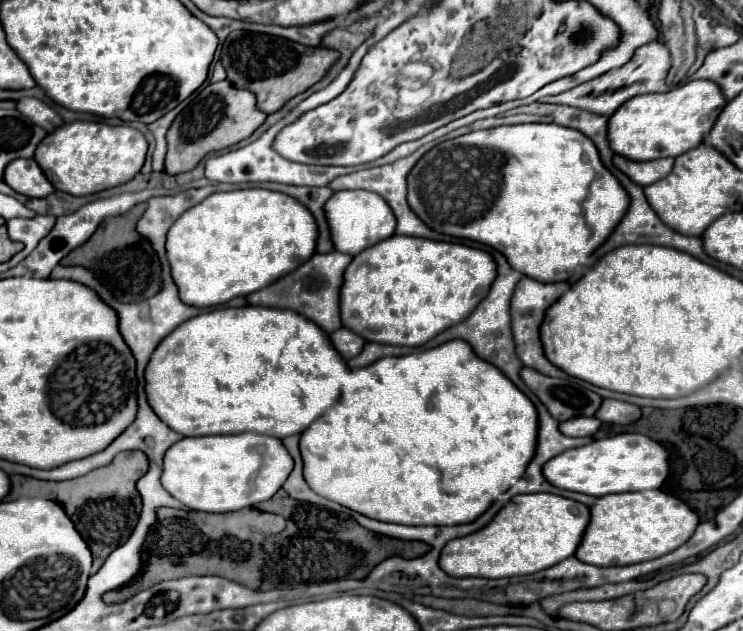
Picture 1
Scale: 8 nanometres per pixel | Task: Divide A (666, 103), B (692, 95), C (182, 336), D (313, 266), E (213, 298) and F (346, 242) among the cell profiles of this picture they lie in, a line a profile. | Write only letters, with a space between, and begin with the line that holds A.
A B
C
D
E
F

